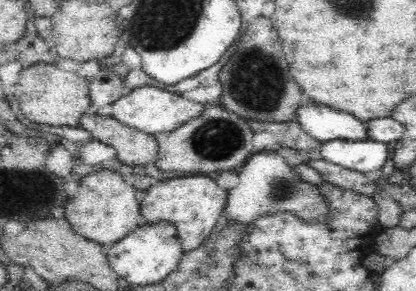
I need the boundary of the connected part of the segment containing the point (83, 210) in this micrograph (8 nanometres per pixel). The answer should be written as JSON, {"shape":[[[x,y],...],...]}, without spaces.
{"shape":[[[102,169],[92,174],[85,173],[76,186],[77,194],[66,202],[64,210],[67,220],[79,236],[103,247],[112,246],[142,225],[140,206],[136,200],[137,190],[126,183],[120,173]]]}

